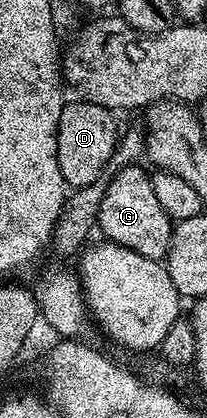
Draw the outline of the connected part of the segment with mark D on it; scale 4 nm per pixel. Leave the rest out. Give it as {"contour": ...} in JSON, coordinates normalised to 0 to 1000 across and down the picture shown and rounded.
{"contour":[[[406,237],[367,239],[319,244],[295,261],[271,366],[290,416],[304,419],[319,445],[343,452],[396,452],[483,431],[512,411],[527,380],[575,335],[575,306],[565,309],[551,285],[560,278],[541,263]]]}

